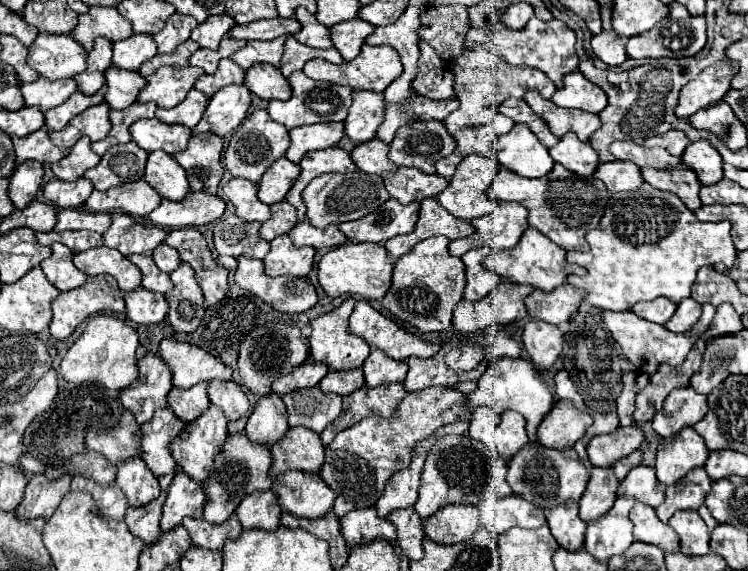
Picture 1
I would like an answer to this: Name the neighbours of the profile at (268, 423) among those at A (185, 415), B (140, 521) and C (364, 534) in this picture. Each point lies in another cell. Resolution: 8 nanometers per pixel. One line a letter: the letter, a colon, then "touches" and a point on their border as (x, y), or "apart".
A: apart
B: apart
C: apart

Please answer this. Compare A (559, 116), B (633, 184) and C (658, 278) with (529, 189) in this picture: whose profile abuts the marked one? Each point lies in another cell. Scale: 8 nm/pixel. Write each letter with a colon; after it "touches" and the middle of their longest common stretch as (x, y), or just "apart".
A: apart
B: touches (602, 184)
C: touches (596, 227)

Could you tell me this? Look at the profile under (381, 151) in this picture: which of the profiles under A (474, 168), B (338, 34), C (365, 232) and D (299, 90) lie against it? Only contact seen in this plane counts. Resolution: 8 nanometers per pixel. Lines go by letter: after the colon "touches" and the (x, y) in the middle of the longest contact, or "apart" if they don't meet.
A: apart
B: apart
C: apart
D: apart

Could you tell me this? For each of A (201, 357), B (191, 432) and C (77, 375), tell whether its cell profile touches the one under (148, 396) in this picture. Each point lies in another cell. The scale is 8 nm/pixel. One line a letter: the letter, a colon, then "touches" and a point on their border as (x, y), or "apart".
A: touches (166, 368)
B: apart
C: touches (134, 379)

